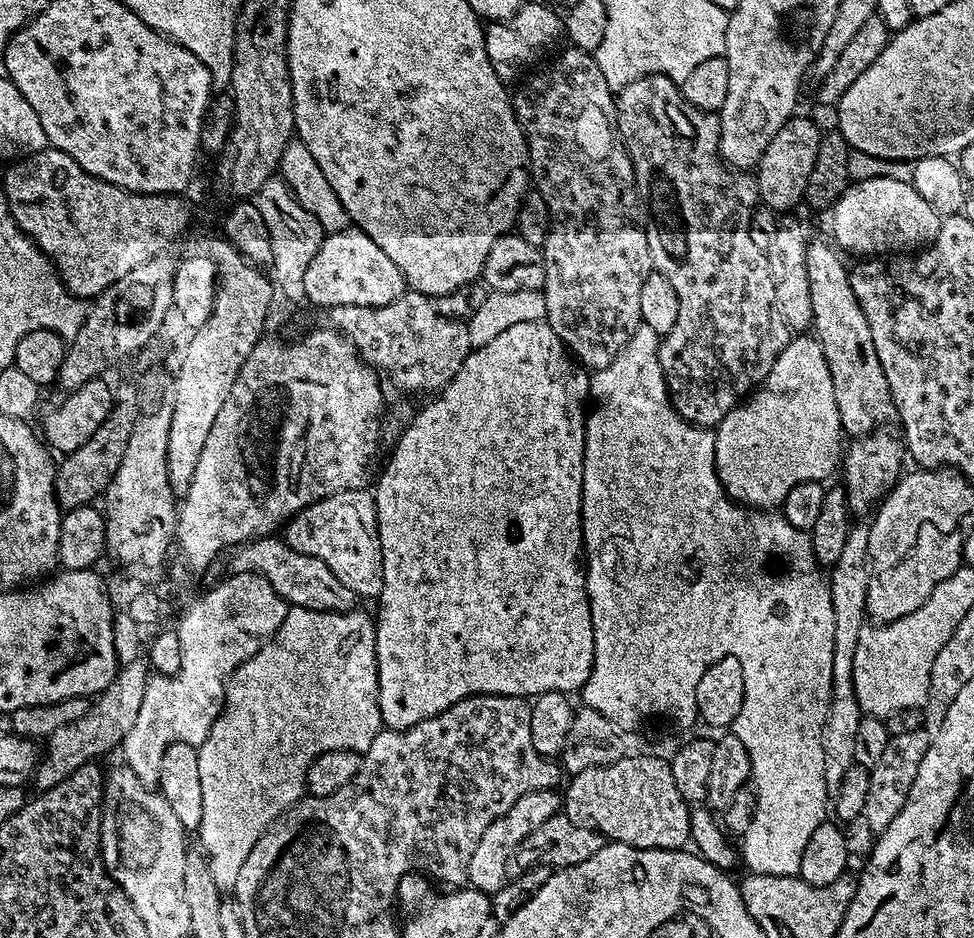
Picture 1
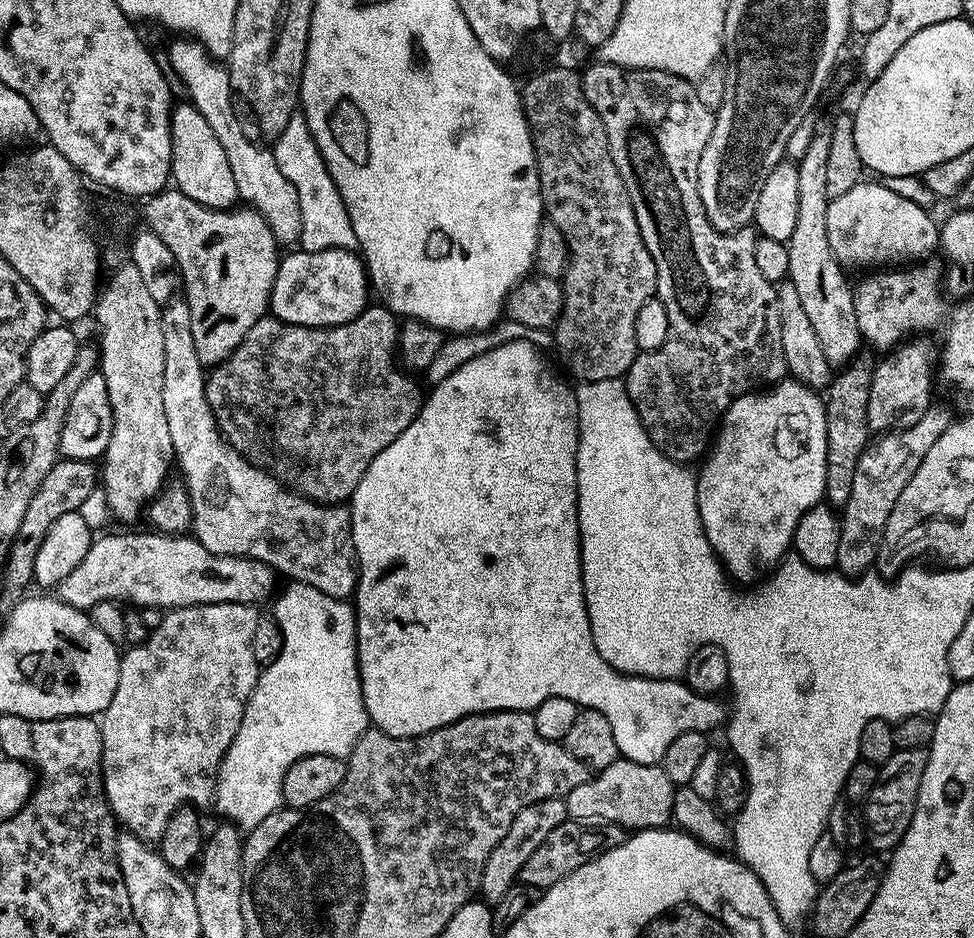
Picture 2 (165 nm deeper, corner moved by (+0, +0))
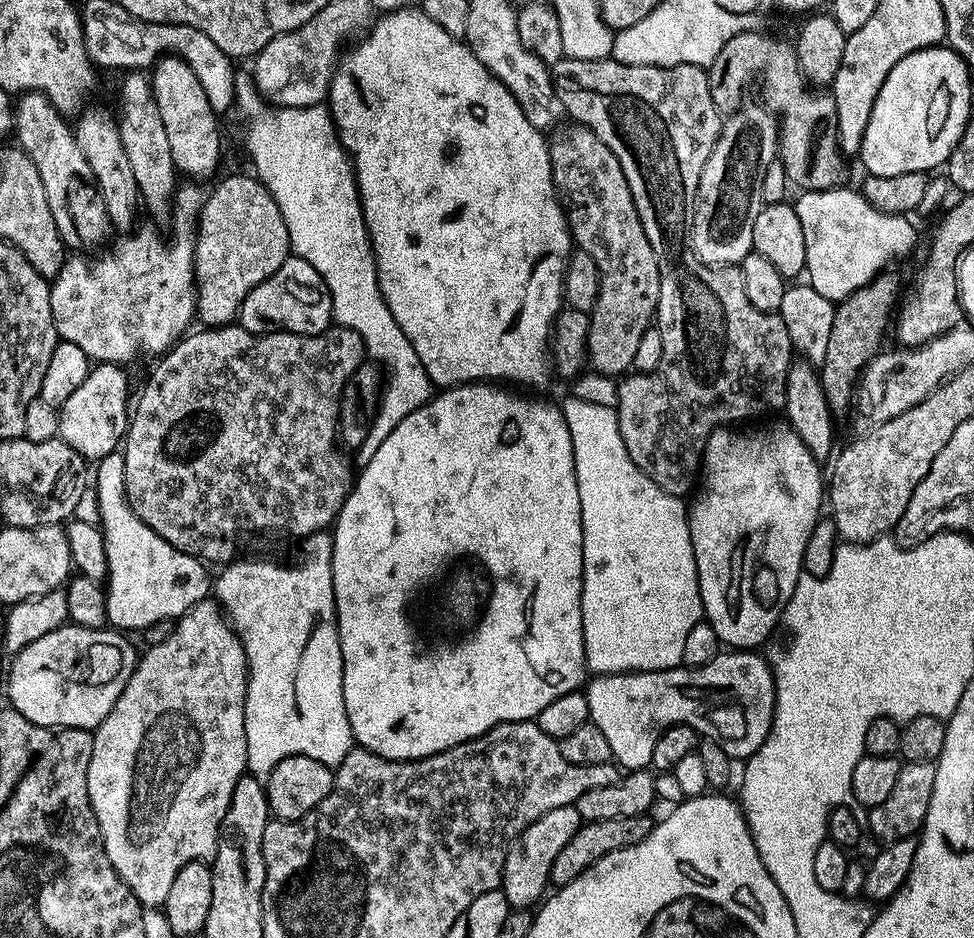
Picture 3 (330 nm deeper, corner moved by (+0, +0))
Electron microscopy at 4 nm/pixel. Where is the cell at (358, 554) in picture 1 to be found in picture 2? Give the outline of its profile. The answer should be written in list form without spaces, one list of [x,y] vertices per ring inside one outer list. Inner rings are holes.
[[[172,298],[163,305],[162,308],[162,346],[166,350],[166,370],[162,372],[162,406],[166,406],[166,426],[170,426],[170,442],[172,443],[172,454],[175,463],[178,465],[178,472],[182,477],[182,482],[188,490],[188,497],[192,503],[192,526],[191,531],[194,533],[196,540],[202,542],[202,546],[206,546],[206,550],[210,550],[210,554],[222,554],[223,556],[249,556],[252,560],[257,560],[263,564],[268,564],[281,577],[289,576],[289,581],[298,584],[309,584],[318,590],[322,590],[322,594],[332,596],[336,600],[348,600],[355,593],[356,577],[358,575],[358,565],[356,562],[356,551],[354,550],[354,542],[352,541],[352,513],[347,507],[339,504],[318,504],[314,500],[308,500],[299,492],[291,487],[283,488],[274,477],[268,472],[263,472],[260,468],[255,468],[246,457],[240,456],[241,449],[233,446],[226,439],[220,427],[216,425],[216,416],[212,413],[212,408],[208,404],[206,398],[206,390],[204,382],[206,379],[205,365],[200,363],[198,358],[198,350],[194,350],[194,333],[190,330],[190,306],[187,299]]]

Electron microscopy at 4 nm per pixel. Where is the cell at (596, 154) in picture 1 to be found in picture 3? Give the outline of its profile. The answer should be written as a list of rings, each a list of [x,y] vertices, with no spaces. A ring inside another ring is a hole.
[[[568,122],[557,127],[552,134],[553,136],[550,136],[548,140],[548,153],[550,154],[550,170],[552,171],[552,181],[556,187],[556,196],[560,200],[560,205],[564,207],[564,217],[568,219],[568,230],[572,234],[575,247],[586,250],[586,254],[590,254],[590,258],[594,258],[594,262],[598,262],[598,270],[600,271],[598,302],[594,302],[588,317],[588,364],[591,367],[596,367],[604,376],[617,375],[616,377],[619,377],[632,368],[634,354],[638,350],[638,342],[642,342],[642,333],[649,328],[650,321],[656,315],[656,303],[660,297],[658,258],[654,254],[654,246],[650,246],[650,238],[646,238],[646,230],[642,230],[642,218],[638,218],[638,210],[634,206],[634,198],[630,194],[630,186],[626,182],[626,174],[622,174],[622,166],[610,150],[610,146],[606,146],[606,142],[602,142],[602,138],[598,138],[598,134],[594,134],[585,124]]]

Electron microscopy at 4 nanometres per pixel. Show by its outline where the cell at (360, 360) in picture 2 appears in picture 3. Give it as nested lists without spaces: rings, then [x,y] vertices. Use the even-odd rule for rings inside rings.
[[[208,326],[204,332],[193,331],[176,341],[167,352],[155,361],[156,369],[148,376],[140,397],[135,397],[130,412],[128,431],[122,441],[124,457],[124,493],[128,495],[128,505],[170,546],[203,560],[209,565],[227,566],[237,559],[236,532],[289,532],[292,536],[307,538],[314,532],[325,531],[335,525],[346,498],[352,493],[354,468],[339,452],[332,448],[338,440],[339,404],[343,388],[361,364],[366,353],[362,338],[354,330],[329,326],[324,332],[313,336],[303,336],[293,332],[248,332],[239,326]]]

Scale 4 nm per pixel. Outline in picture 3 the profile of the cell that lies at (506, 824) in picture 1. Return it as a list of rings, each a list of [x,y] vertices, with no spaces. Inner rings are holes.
[[[575,804],[558,806],[558,810],[550,810],[550,814],[542,814],[542,818],[526,826],[526,830],[522,830],[519,836],[508,845],[506,862],[500,875],[500,888],[509,909],[532,910],[545,899],[550,888],[550,866],[554,866],[554,858],[558,858],[562,846],[566,846],[566,842],[570,842],[570,838],[578,834],[581,823]]]

